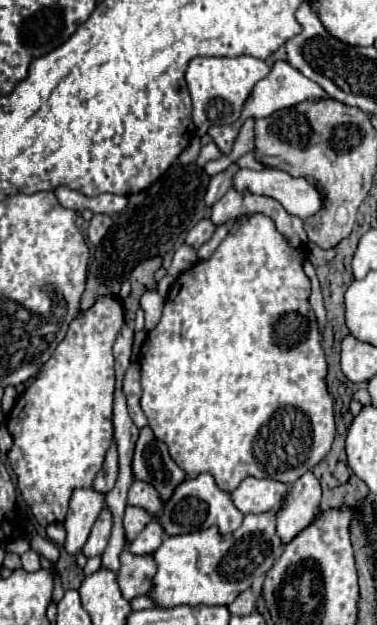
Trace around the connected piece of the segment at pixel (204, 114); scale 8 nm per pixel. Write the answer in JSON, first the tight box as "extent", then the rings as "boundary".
{"extent":[185,56,269,136],"boundary":[[[197,56],[189,62],[185,80],[189,86],[189,94],[193,100],[193,122],[197,126],[197,134],[205,136],[211,126],[233,124],[241,116],[243,102],[251,94],[253,86],[269,74],[269,66],[265,60],[253,56],[237,56],[237,58],[213,58],[213,56]]]}

